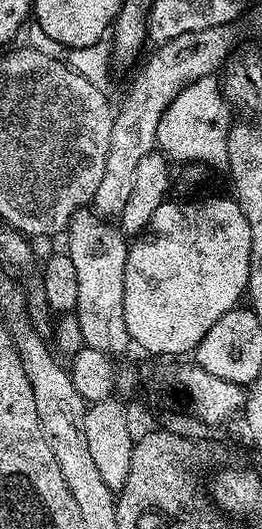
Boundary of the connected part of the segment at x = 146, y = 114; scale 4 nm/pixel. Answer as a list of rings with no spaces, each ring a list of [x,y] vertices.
[[[231,25],[211,26],[202,32],[190,32],[186,36],[178,36],[169,42],[159,43],[144,68],[137,74],[128,90],[124,103],[118,106],[114,114],[114,128],[110,132],[110,152],[106,156],[106,172],[102,172],[102,184],[98,192],[94,192],[90,206],[95,213],[105,219],[115,219],[126,208],[126,200],[130,200],[130,191],[134,188],[134,175],[142,156],[153,153],[157,149],[156,133],[163,113],[184,86],[188,86],[200,77],[215,75],[220,66],[233,57],[232,45],[236,42],[236,34]]]

